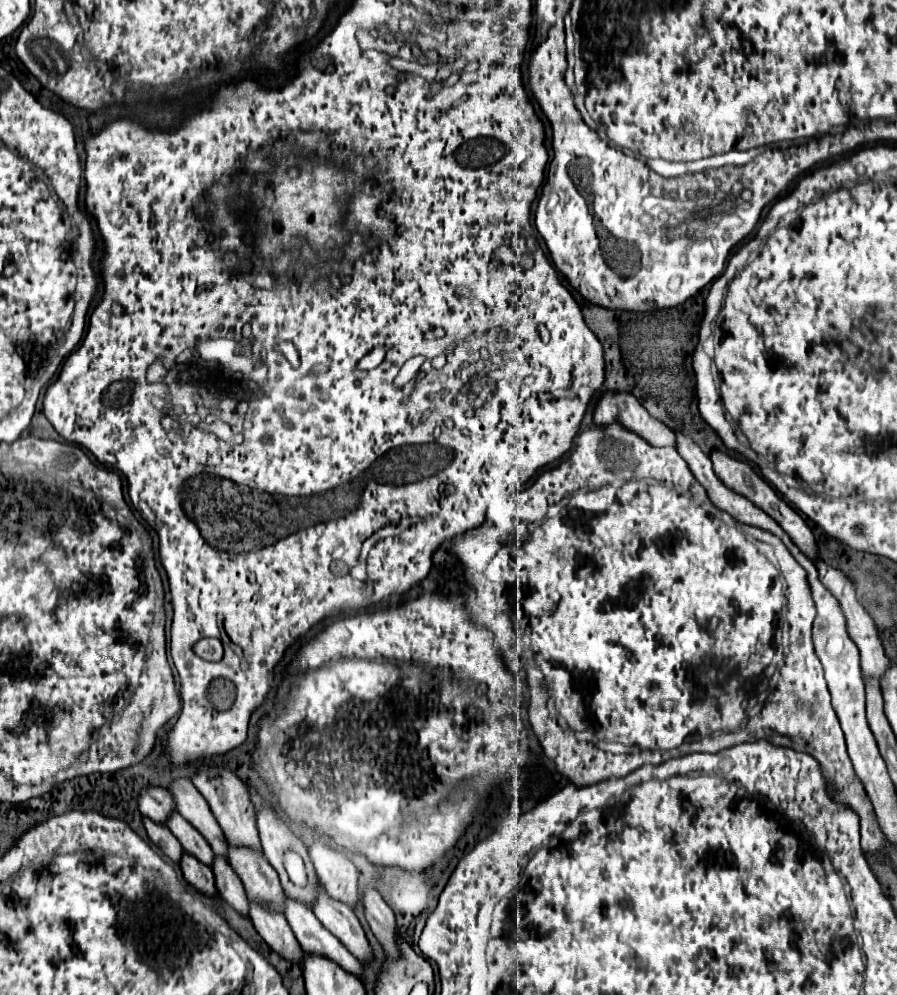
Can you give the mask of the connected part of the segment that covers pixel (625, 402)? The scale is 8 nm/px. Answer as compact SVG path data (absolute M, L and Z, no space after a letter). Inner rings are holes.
M604 392L594 412L594 424L608 426L612 422L622 424L630 432L636 432L640 438L644 438L652 446L676 448L676 434L668 426L664 426L660 420L654 420L648 414L648 410L644 410L642 404L632 394Z

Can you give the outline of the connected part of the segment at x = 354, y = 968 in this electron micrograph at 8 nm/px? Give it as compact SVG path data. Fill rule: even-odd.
M286 898L284 916L304 952L312 952L314 956L328 956L328 960L340 964L340 968L346 968L346 972L354 972L356 978L364 978L362 964L342 946L340 940L336 940L336 936L332 936L318 922L310 908L306 908L302 902Z

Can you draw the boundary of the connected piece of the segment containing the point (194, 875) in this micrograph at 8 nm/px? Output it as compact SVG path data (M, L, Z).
M184 854L182 858L182 874L184 874L184 880L196 888L198 892L206 894L206 896L216 896L218 890L216 890L216 884L214 884L214 874L212 874L212 868L208 868L206 864L198 862L194 856L190 854Z

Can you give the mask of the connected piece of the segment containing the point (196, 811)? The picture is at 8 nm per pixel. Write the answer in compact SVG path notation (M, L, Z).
M180 778L172 784L170 792L176 798L178 812L206 838L216 856L224 856L224 832L194 784L186 778Z

